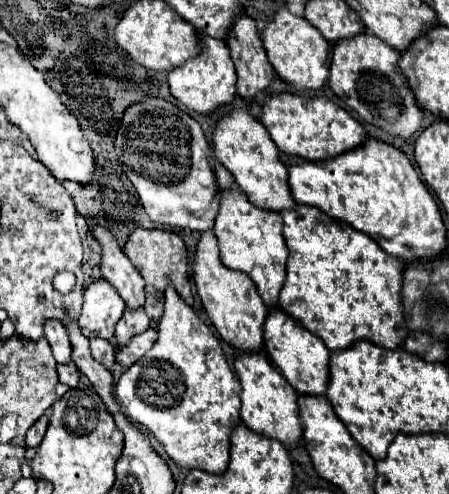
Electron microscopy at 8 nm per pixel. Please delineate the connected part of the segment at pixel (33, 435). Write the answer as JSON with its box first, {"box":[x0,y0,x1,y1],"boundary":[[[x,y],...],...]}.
{"box":[26,414,48,448],"boundary":[[[44,414],[44,416],[38,418],[38,422],[28,430],[28,434],[26,434],[26,446],[28,446],[28,448],[36,448],[36,446],[42,442],[42,438],[44,438],[46,428],[48,428],[48,416]]]}

